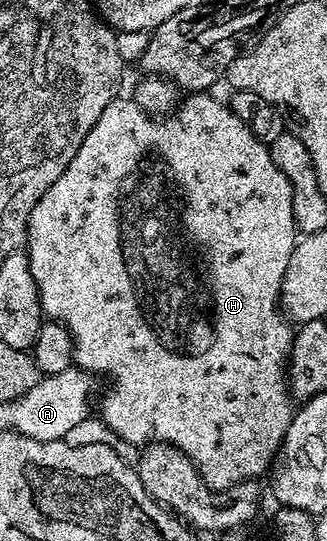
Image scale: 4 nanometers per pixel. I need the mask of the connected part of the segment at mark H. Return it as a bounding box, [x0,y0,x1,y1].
[25,93,297,493]

